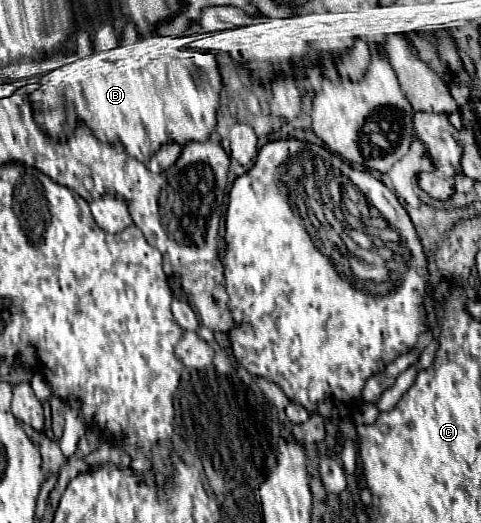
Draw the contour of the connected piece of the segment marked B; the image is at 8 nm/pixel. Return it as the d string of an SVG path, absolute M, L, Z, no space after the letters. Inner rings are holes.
M152 36L152 38L146 38L146 40L136 40L134 44L128 44L128 46L118 46L114 50L108 50L108 52L94 52L82 60L76 60L72 64L66 64L62 68L56 68L48 74L44 74L40 78L40 88L36 92L30 94L30 102L32 102L32 108L34 108L34 116L36 116L36 122L38 126L52 138L58 138L58 140L66 140L66 136L72 134L72 130L78 126L78 120L84 122L86 126L90 126L90 130L96 134L98 140L102 142L122 142L126 152L134 158L138 158L140 162L148 164L150 156L166 142L178 142L180 146L188 144L188 142L206 142L210 138L210 134L214 132L216 128L216 112L218 112L218 106L220 106L220 90L222 90L222 78L220 78L220 72L218 72L218 62L216 62L216 54L214 52L196 52L196 50L190 50L186 48L186 38L170 38L170 36Z

